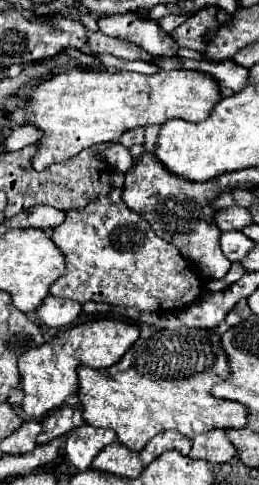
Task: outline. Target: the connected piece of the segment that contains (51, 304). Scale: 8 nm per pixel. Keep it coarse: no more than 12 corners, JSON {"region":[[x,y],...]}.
{"region":[[46,296],[34,316],[40,324],[68,328],[82,306]]}

